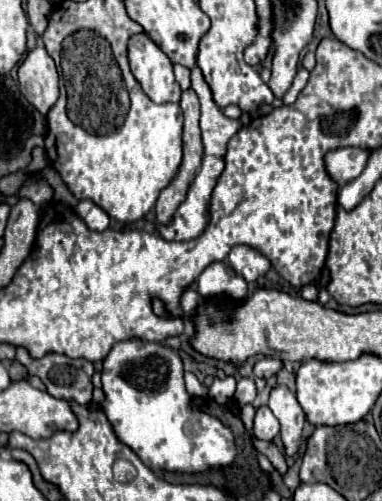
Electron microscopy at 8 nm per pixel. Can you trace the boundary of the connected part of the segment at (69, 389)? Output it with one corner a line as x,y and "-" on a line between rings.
22,347
16,349
16,361
28,369
28,375
40,377
52,397
72,399
80,405
88,405
92,401
94,367
90,361
56,353
32,359

